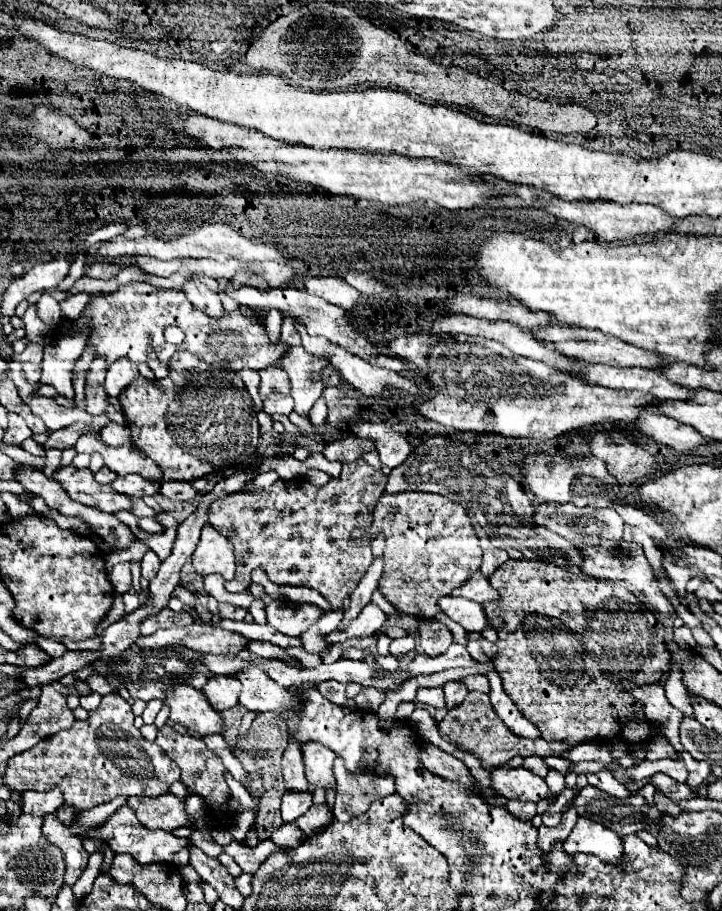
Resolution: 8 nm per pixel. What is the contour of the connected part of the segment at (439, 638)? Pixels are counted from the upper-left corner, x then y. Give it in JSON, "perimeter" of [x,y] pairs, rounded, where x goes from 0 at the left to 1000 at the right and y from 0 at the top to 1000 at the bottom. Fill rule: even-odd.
{"perimeter":[[[594,682],[594,686],[605,686],[605,693],[594,693],[594,690],[580,690],[580,708],[586,712],[589,719],[594,721],[605,721],[611,717],[616,717],[622,712],[622,708],[627,706],[627,697],[625,693],[619,693],[616,688],[611,688],[605,682]]]}

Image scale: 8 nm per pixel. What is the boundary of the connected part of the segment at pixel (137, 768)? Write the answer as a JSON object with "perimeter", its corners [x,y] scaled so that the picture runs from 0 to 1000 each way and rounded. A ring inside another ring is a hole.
{"perimeter":[[[151,761],[143,763],[140,774],[129,780],[123,780],[120,791],[104,791],[98,800],[82,802],[62,813],[51,816],[46,822],[15,831],[10,835],[10,844],[4,851],[4,862],[15,868],[68,868],[71,864],[82,864],[90,881],[104,886],[107,890],[118,890],[126,886],[134,886],[140,881],[148,881],[165,873],[201,873],[201,875],[220,875],[234,868],[237,859],[248,857],[248,842],[223,827],[223,820],[217,816],[209,816],[195,809],[193,800],[184,796],[184,780],[181,774],[165,763]]]}

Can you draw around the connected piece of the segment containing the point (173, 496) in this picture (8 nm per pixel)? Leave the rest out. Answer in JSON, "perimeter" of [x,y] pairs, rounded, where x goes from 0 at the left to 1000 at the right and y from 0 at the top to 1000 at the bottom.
{"perimeter":[[[220,528],[220,541],[237,550],[262,550],[273,543],[273,539],[259,528]]]}

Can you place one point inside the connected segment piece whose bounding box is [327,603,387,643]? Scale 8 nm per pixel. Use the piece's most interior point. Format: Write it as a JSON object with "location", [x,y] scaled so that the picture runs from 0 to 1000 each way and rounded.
{"location":[515,678]}

